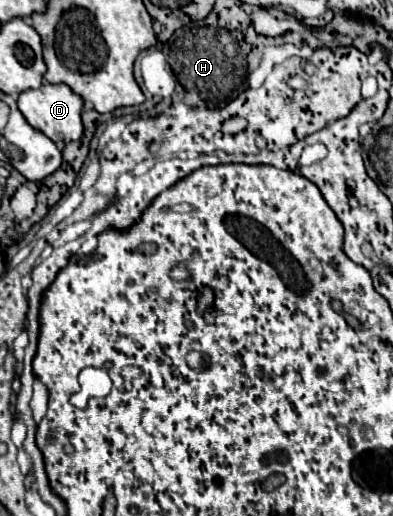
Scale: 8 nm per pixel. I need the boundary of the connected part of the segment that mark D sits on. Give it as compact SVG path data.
M42 84L36 90L26 90L18 98L18 108L34 130L40 130L56 144L68 144L72 140L80 140L84 134L80 118L82 98L76 92L72 92L72 88L66 84Z

